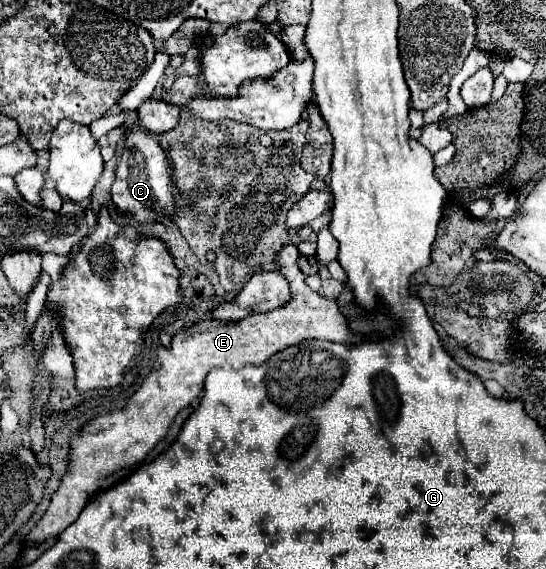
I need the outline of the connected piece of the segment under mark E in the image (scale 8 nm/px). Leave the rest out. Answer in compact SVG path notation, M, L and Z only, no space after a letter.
M286 244L274 258L276 272L282 274L290 284L290 302L286 302L286 306L274 308L264 314L256 312L238 322L202 320L188 328L182 328L172 336L172 344L168 348L160 346L156 350L158 360L154 362L152 372L148 374L144 384L130 396L128 404L122 410L94 416L80 428L78 434L70 438L66 474L62 476L46 514L26 534L26 548L36 548L50 536L58 536L78 518L82 508L88 504L88 498L128 478L136 470L136 466L144 462L158 440L166 436L174 416L200 396L204 378L212 368L242 368L246 364L259 366L272 354L306 338L324 338L342 344L360 342L360 338L348 332L346 318L336 308L336 302L318 296L306 286L306 274L300 270L298 260L300 252L294 244Z

